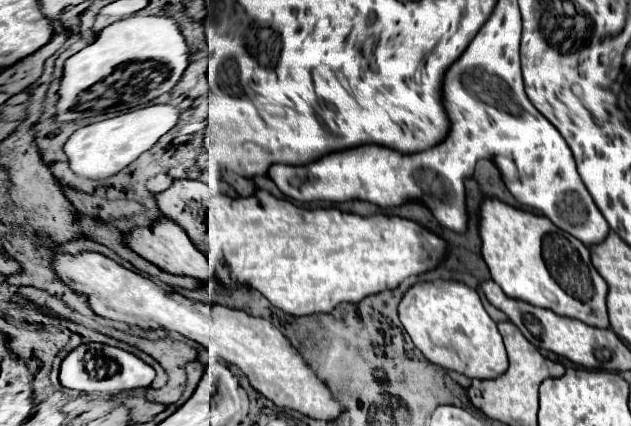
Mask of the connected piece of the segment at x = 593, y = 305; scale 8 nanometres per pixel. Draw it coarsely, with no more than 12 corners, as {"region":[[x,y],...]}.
{"region":[[481,204],[491,278],[509,298],[609,328],[589,248],[547,216]]}

